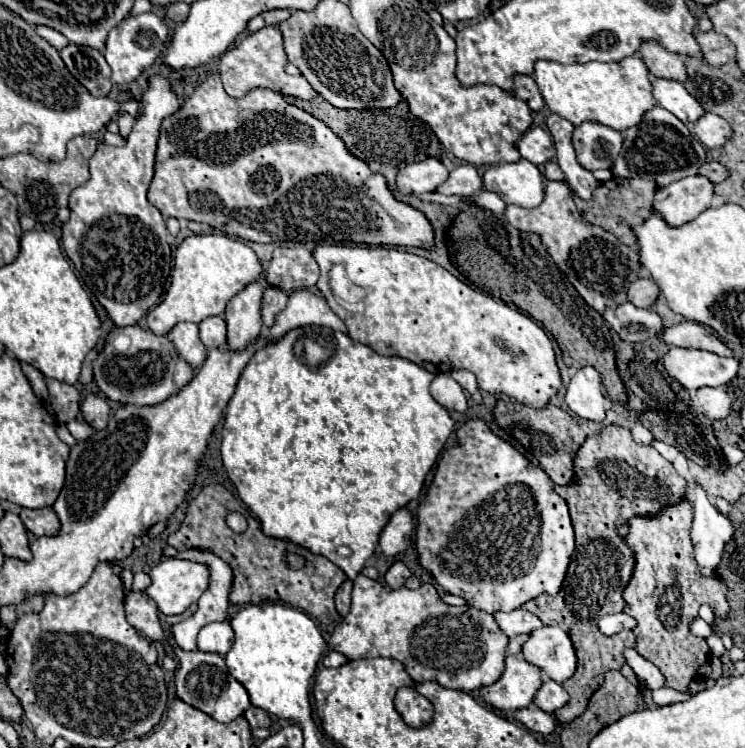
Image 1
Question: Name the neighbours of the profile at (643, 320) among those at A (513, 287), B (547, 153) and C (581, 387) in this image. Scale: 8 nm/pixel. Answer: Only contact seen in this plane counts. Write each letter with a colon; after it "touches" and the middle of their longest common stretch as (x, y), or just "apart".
A: touches (607, 322)
B: apart
C: apart

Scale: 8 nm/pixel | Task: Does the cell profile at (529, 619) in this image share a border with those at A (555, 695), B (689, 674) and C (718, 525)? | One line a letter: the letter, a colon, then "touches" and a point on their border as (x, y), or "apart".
A: apart
B: apart
C: apart

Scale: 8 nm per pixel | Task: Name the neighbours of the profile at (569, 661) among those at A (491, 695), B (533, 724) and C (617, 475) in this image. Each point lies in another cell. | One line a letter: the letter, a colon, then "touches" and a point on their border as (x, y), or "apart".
A: touches (533, 664)
B: apart
C: touches (572, 646)

